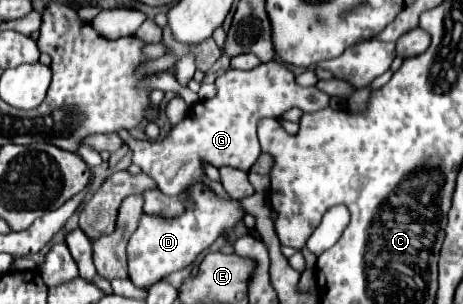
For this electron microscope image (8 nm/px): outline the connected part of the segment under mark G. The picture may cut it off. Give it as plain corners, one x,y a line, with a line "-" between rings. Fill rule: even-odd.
277,61
259,65
251,71
231,69
225,79
217,79
217,95
211,101
197,101
187,117
173,125
165,139
149,143
131,139
133,163
141,167
143,173
153,177
159,189
167,195
177,195
189,185
197,185
205,179
203,161
213,167
235,167
249,171
251,165
261,155
257,141
257,123
263,117
279,117
291,107
299,107
305,113
313,113
329,107
329,95
321,93
317,87
299,87
295,75

